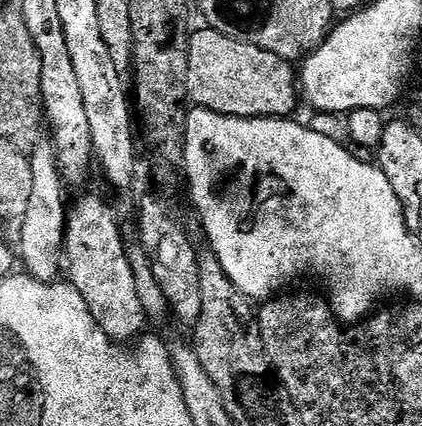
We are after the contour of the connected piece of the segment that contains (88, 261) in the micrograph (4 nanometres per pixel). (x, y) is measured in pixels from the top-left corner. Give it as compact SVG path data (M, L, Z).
M87 195L79 208L68 210L67 235L63 238L65 259L71 263L70 282L79 290L93 321L112 341L135 341L144 334L143 323L148 322L137 297L128 248L123 247L119 223L115 215L95 195Z

